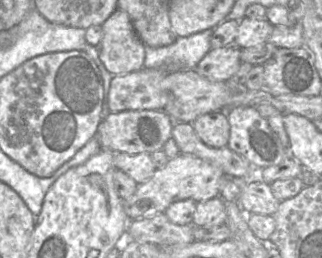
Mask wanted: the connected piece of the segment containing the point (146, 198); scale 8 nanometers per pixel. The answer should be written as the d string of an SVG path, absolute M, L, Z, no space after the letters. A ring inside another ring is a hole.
M180 152L165 166L157 168L153 176L137 185L136 191L123 199L123 209L130 219L146 218L166 210L172 203L185 199L196 202L219 196L219 180L224 172L213 164L192 154Z

